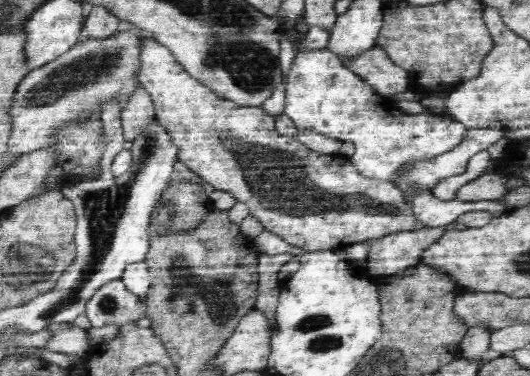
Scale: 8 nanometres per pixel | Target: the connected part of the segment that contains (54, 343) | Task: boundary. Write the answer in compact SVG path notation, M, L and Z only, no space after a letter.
M72 322L68 324L70 327L66 329L55 329L43 348L48 351L56 351L56 353L64 353L64 355L84 357L92 346L91 343L88 343L87 330L73 325Z

